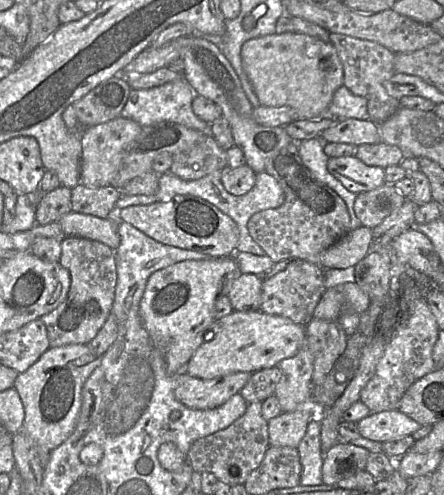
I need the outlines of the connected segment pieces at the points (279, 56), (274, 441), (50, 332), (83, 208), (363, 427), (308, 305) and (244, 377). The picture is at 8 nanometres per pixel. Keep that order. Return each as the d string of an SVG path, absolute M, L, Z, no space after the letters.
M274 33L250 39L242 46L241 58L260 104L290 106L297 111L299 119L322 116L335 91L343 86L343 65L334 45L304 33Z
M296 410L282 412L277 417L269 420L270 446L297 448L304 437L311 414L307 411Z
M69 236L61 240L58 263L70 275L70 287L65 299L39 319L44 323L50 347L89 344L101 329L114 302L117 270L115 251L101 242Z
M78 184L71 188L71 212L107 218L121 197L121 191L112 185L87 187Z
M398 410L372 412L356 423L359 433L372 441L384 443L411 436L422 425Z
M286 259L275 263L262 281L261 312L289 318L295 323L307 325L327 287L323 268L303 259Z
M238 372L210 380L202 380L186 373L174 378L174 394L178 401L191 409L207 410L224 404L238 394L252 373Z

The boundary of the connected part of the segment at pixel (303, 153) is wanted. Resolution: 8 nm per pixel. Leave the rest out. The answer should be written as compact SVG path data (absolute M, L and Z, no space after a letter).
M313 138L296 142L297 150L303 163L322 182L331 187L346 202L350 215L352 228L360 227L363 224L356 216L353 206L357 194L345 188L327 169L329 157L324 152L324 141L320 138Z

